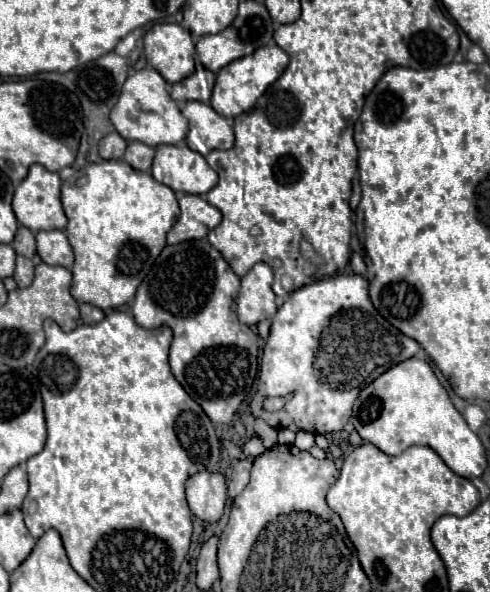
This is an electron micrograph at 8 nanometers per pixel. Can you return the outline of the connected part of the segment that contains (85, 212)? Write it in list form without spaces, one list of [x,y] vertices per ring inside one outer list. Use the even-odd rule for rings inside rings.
[[[101,161],[91,163],[77,171],[73,177],[65,179],[61,187],[61,201],[69,219],[65,229],[67,239],[75,251],[75,263],[71,267],[73,299],[77,303],[95,305],[103,311],[129,303],[135,297],[139,283],[167,245],[165,235],[179,217],[179,203],[175,193],[169,187],[157,183],[149,173],[137,171],[125,161]]]

